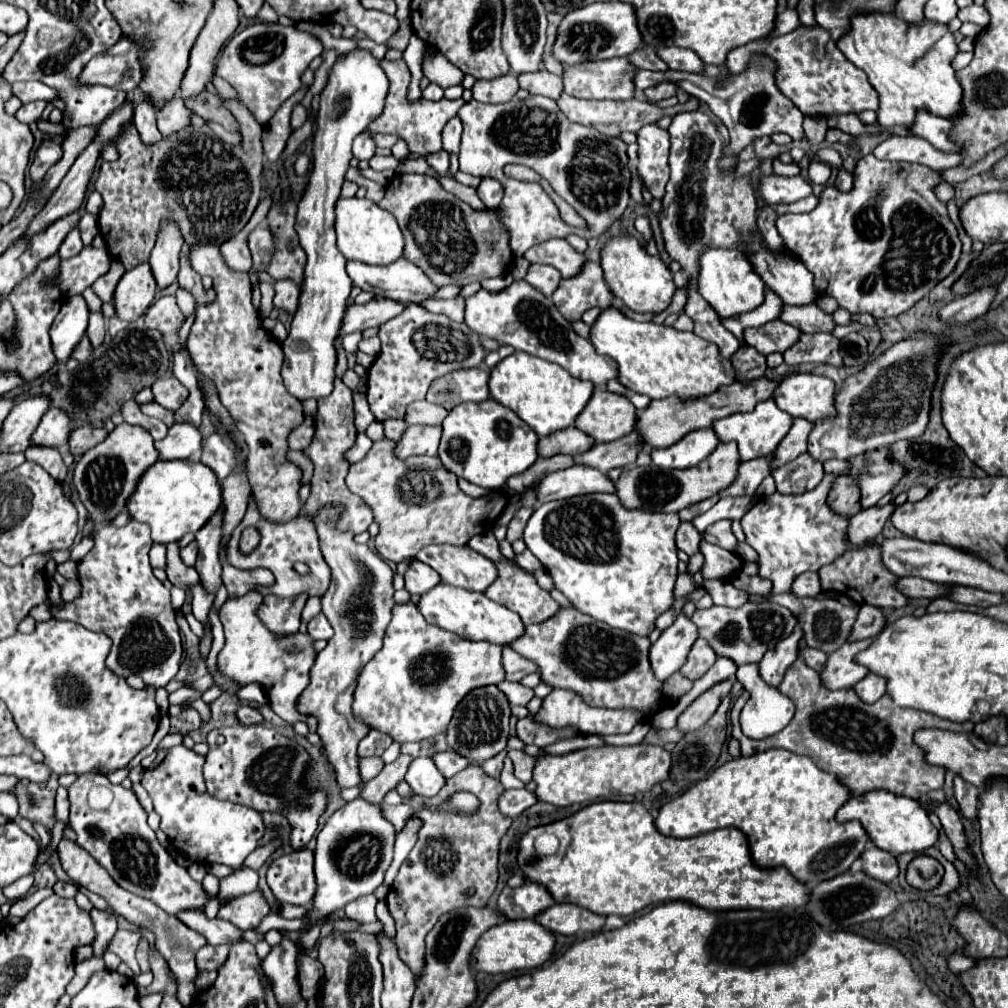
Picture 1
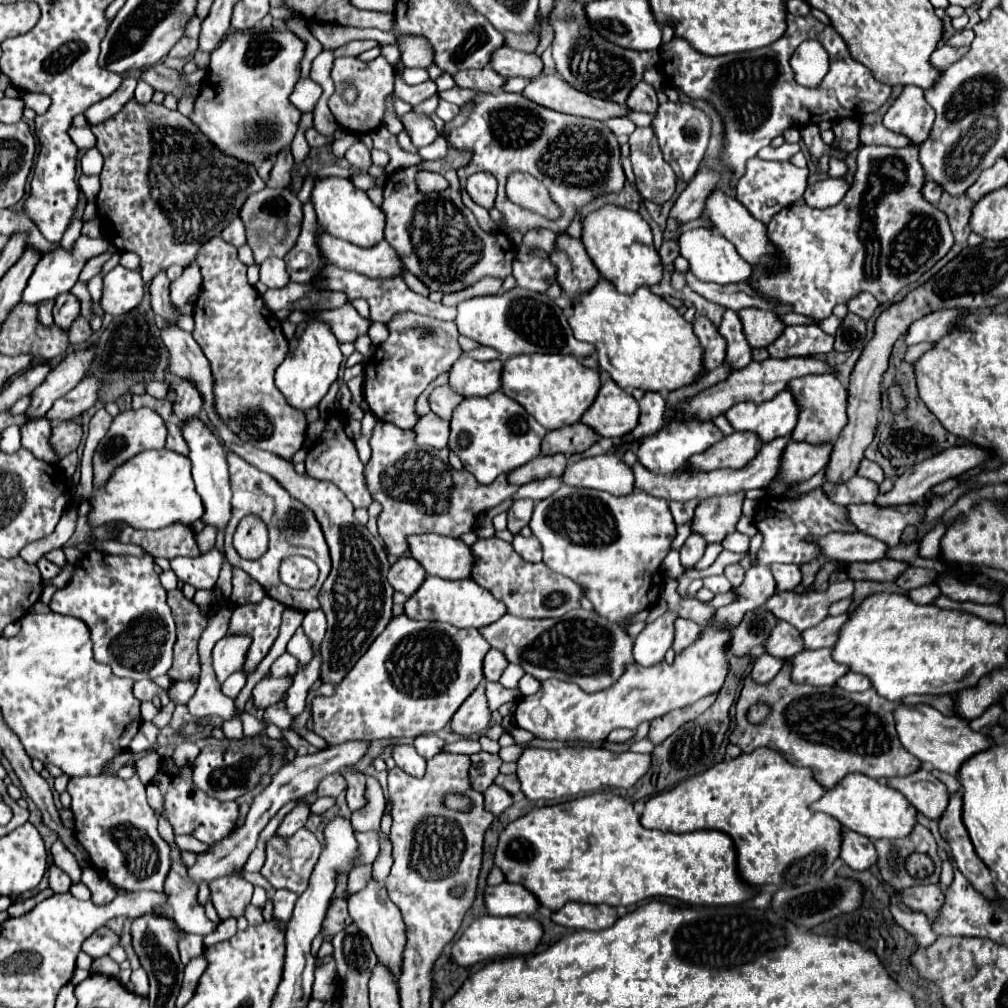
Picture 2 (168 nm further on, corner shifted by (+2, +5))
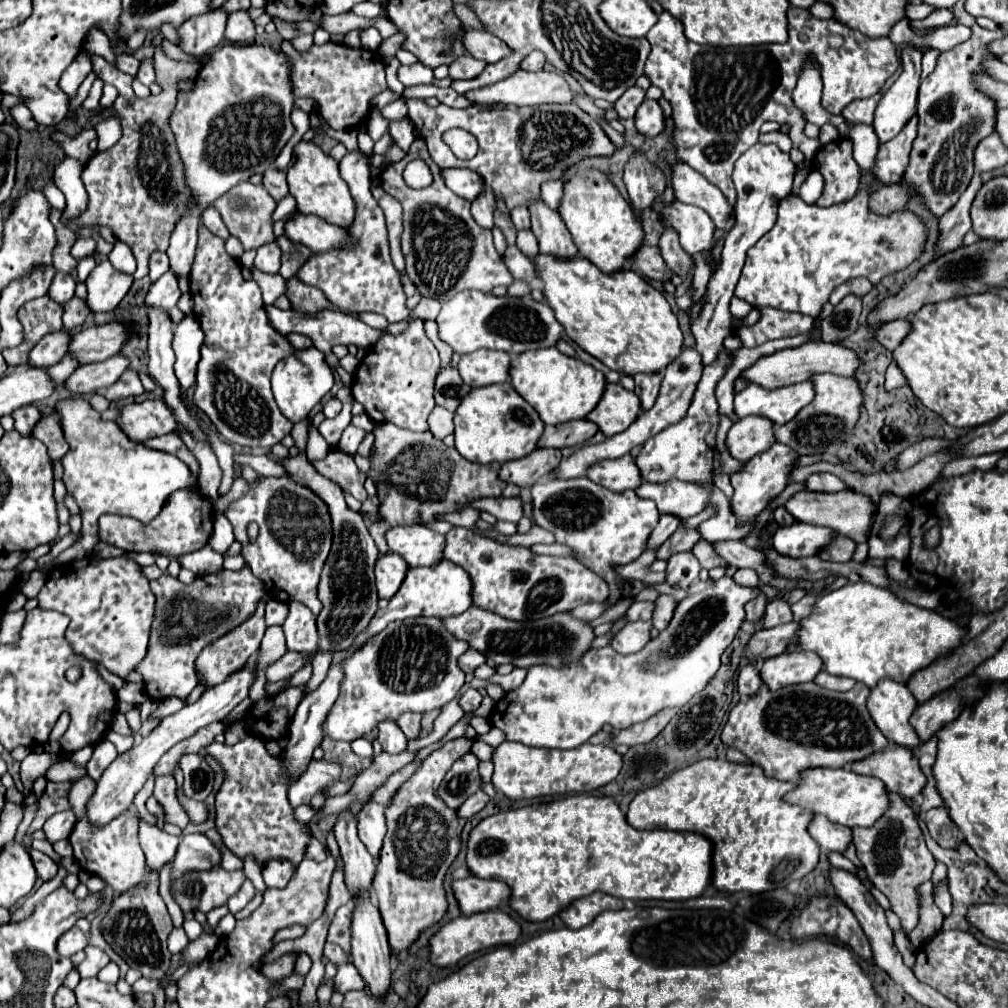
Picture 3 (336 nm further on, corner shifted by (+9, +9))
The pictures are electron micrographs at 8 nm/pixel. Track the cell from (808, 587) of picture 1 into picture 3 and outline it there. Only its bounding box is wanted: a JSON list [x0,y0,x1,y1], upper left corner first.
[711,540,773,582]

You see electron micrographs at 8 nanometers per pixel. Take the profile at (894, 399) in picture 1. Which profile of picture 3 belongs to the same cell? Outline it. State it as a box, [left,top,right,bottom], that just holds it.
[731,442,797,520]

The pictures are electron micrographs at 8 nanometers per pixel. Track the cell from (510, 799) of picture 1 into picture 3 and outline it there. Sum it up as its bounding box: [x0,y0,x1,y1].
[457,790,489,818]

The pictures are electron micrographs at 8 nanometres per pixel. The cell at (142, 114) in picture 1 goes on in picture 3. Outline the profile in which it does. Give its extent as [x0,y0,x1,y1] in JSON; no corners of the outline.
[137,58,155,86]

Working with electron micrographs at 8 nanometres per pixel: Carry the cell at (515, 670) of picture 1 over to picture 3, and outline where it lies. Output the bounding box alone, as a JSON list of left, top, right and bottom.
[459,648,485,674]

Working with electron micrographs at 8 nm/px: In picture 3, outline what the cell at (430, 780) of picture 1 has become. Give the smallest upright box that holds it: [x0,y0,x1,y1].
[377,722,407,754]

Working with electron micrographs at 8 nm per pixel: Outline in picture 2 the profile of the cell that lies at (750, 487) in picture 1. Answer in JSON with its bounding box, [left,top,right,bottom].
[692,492,746,542]

